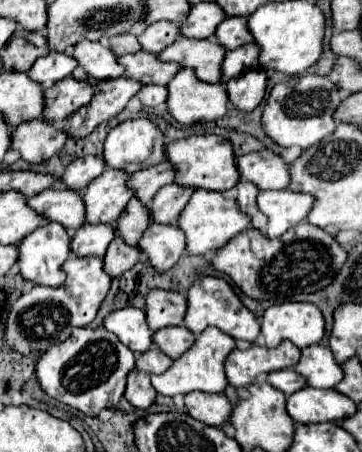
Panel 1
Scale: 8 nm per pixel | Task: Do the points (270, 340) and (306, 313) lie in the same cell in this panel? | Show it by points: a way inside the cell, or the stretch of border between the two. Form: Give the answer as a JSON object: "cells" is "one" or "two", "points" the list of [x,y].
{"cells":"one","points":[[283,322]]}

